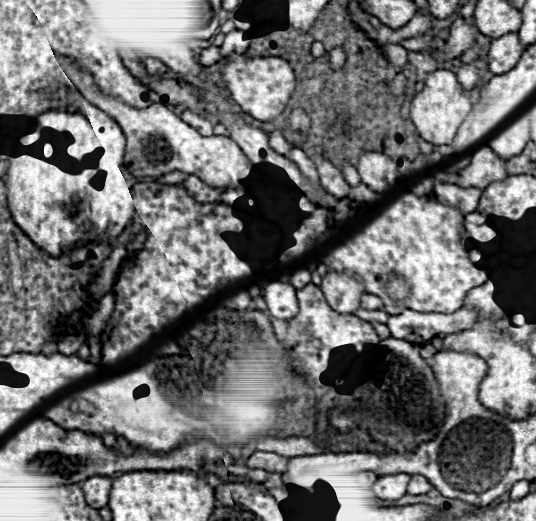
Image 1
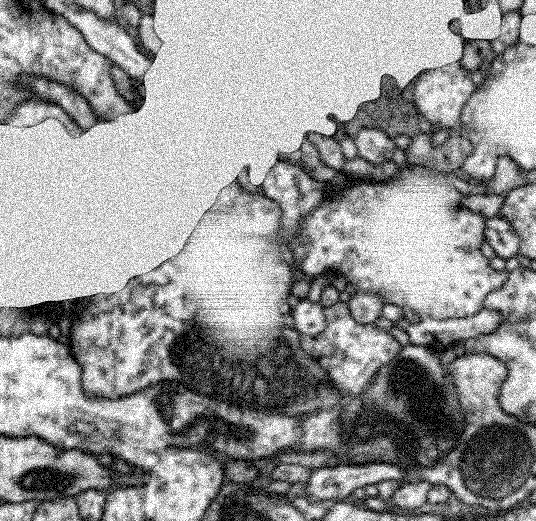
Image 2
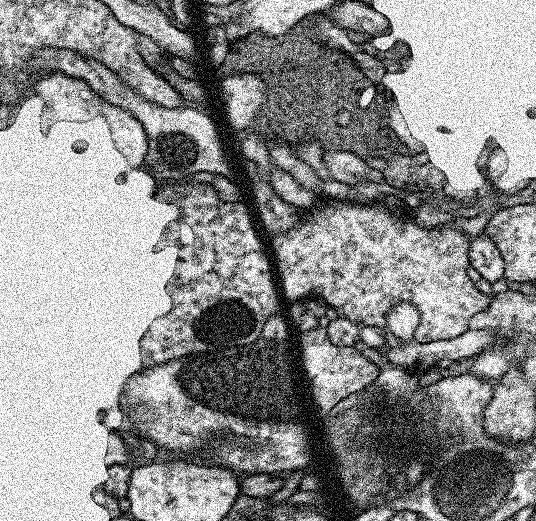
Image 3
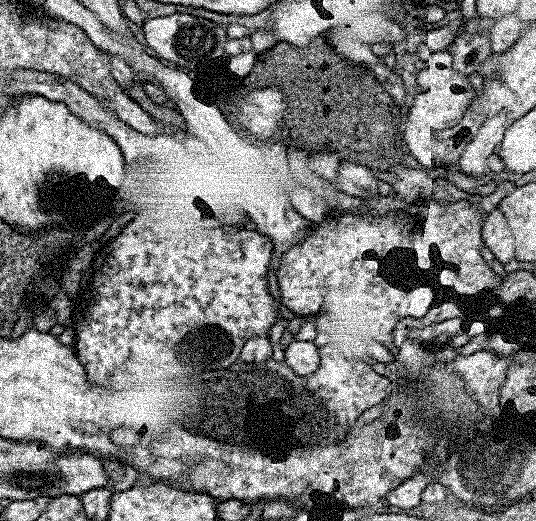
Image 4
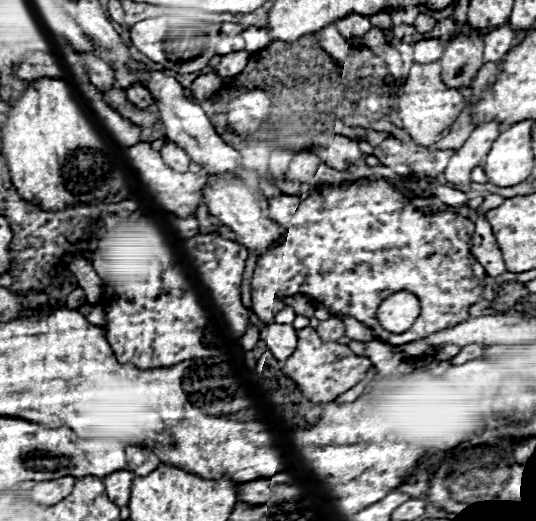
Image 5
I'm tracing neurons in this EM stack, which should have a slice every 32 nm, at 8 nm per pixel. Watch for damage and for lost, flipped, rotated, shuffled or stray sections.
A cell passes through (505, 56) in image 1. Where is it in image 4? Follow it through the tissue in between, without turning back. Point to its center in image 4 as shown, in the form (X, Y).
(507, 30)

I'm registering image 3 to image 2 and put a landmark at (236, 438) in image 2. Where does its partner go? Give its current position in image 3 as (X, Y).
(253, 452)

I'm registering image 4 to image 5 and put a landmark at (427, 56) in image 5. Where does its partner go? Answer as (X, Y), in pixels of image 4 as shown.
(436, 46)

